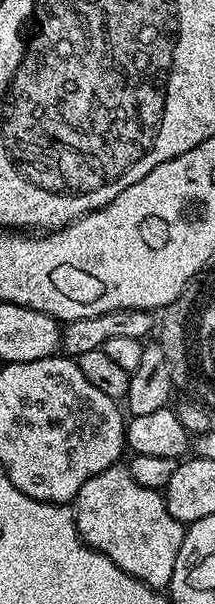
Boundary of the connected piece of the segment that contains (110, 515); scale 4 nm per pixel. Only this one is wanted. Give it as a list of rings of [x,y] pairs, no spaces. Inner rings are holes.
[[[119,463],[100,471],[100,475],[92,475],[80,487],[76,524],[85,545],[107,556],[116,567],[149,586],[169,586],[176,555],[180,555],[180,543],[184,543],[186,525],[172,519],[165,496],[157,489],[140,487],[125,464]]]

